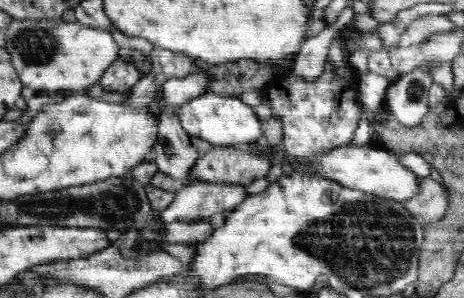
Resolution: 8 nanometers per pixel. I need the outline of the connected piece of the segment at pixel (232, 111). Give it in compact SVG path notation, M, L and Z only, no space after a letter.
M205 93L192 98L188 103L181 104L178 107L178 113L180 124L189 136L200 136L213 146L234 147L258 143L264 147L267 144L260 119L256 117L253 108L238 97Z

